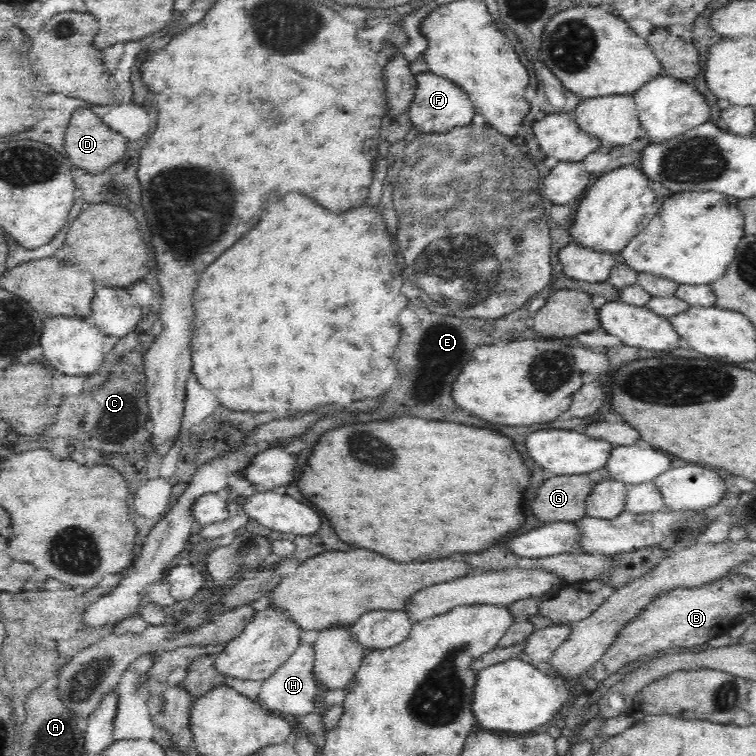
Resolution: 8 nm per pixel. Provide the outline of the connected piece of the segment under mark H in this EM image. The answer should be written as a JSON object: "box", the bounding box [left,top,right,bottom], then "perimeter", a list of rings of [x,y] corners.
{"box":[255,643,316,718],"perimeter":[[[307,643],[299,645],[296,652],[290,656],[289,662],[286,662],[273,676],[262,682],[260,692],[255,699],[262,709],[289,718],[297,714],[313,712],[316,683],[314,683],[312,652],[313,647]]]}

